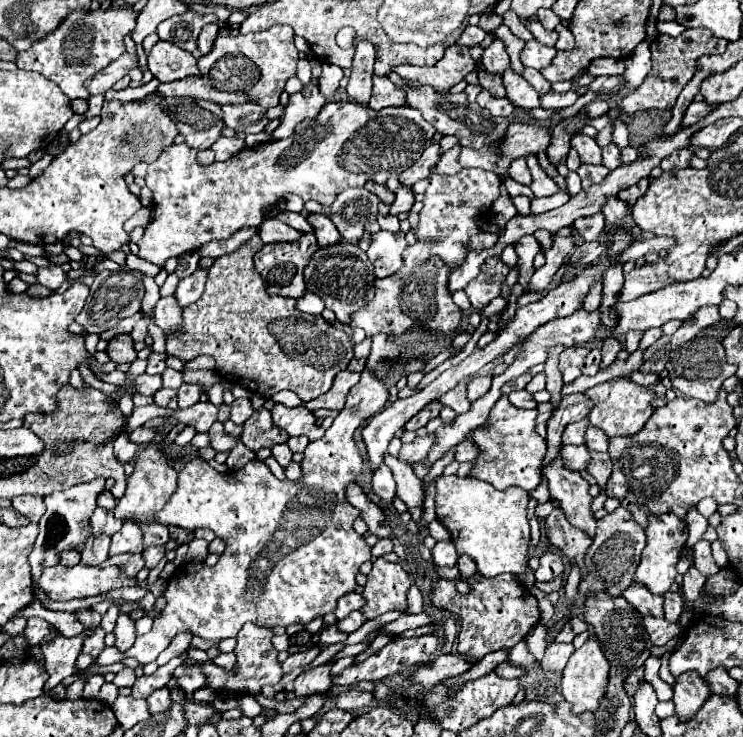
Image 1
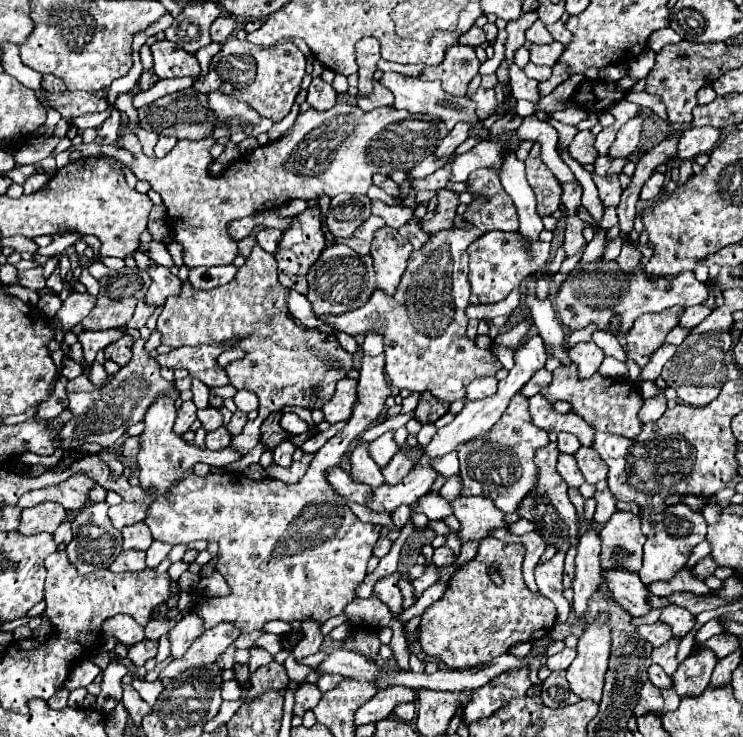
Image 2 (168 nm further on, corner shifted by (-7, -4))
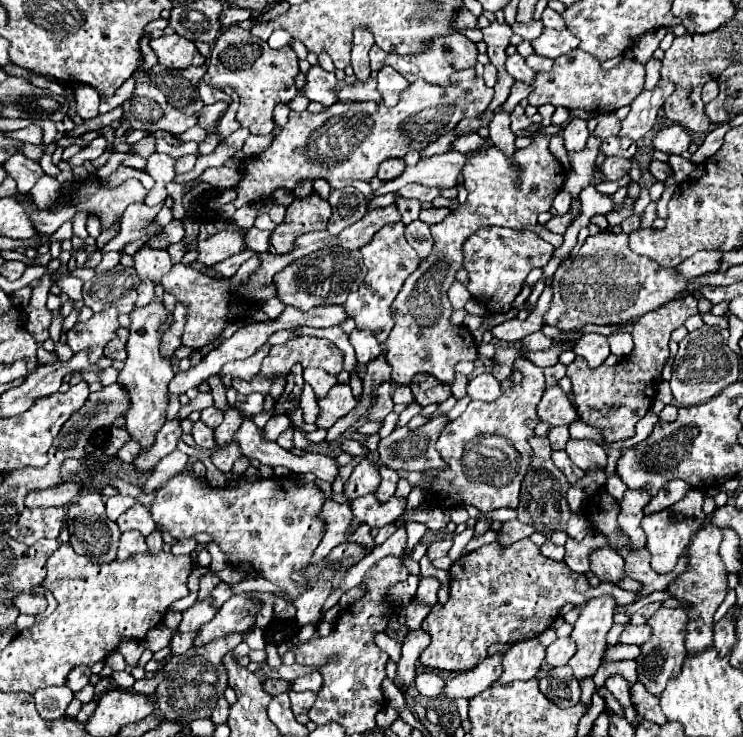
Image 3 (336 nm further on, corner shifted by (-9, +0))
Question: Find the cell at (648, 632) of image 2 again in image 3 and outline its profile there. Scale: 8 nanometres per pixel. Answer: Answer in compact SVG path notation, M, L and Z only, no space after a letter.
M628 625L620 635L620 643L642 645L650 639L650 635L652 635L652 629L648 625Z

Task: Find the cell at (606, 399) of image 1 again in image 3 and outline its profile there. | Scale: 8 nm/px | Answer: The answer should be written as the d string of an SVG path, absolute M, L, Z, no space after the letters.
M682 297L640 317L640 321L632 325L632 337L636 339L634 351L628 357L624 357L616 367L600 365L596 369L590 369L582 357L576 357L568 365L566 377L572 381L574 405L580 413L580 419L588 425L602 429L604 439L610 443L632 437L636 421L642 419L646 411L652 407L652 397L656 393L654 381L662 373L664 361L668 359L670 333L678 329L694 313L698 313L698 301L694 297Z

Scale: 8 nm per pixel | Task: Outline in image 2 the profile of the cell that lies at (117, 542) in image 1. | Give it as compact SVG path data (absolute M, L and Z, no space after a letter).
M144 521L122 529L122 537L124 537L124 549L146 551L154 541L152 533L150 533L150 529L148 529L148 525Z

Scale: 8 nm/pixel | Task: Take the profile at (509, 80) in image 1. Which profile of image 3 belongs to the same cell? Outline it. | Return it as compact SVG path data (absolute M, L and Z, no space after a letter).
M514 53L512 57L508 57L508 61L506 61L506 69L508 69L508 73L510 73L516 81L522 81L522 83L526 83L526 85L532 85L532 83L534 83L536 73L524 63L522 55Z

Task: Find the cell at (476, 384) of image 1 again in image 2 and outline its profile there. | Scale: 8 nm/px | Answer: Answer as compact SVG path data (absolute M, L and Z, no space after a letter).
M476 377L466 389L466 401L478 401L482 397L490 397L496 393L498 379L496 377Z

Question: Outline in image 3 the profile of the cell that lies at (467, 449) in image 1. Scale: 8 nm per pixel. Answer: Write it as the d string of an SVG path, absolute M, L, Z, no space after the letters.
M438 415L434 417L430 423L410 431L408 427L398 427L394 429L388 437L380 439L378 443L378 455L380 455L380 463L398 471L398 469L406 469L406 471L428 471L428 469L438 469L438 471L444 471L448 469L446 461L440 457L440 453L436 451L436 442L440 437L440 431L442 427L448 424L448 417L446 415Z

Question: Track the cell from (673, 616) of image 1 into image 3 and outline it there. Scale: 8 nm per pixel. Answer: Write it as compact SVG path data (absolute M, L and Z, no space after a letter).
M660 607L648 619L648 625L652 627L652 637L642 645L642 655L638 657L638 681L642 681L652 695L660 695L664 691L664 687L668 685L668 681L672 677L676 677L682 669L682 663L686 659L684 639L686 639L688 621L690 621L690 617L682 607L678 607L678 609Z

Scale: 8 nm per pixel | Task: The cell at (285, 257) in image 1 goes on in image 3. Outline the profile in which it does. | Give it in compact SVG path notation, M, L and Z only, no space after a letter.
M312 193L306 199L294 199L288 207L286 217L270 237L270 253L284 255L294 249L294 243L300 235L316 229L326 229L330 219L330 205L318 193Z

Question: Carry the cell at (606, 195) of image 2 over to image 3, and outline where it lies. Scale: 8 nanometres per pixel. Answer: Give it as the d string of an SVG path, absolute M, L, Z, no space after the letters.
M608 157L604 163L602 163L602 175L606 181L618 181L622 179L624 175L630 173L630 167L632 163L630 161L622 161L620 157Z

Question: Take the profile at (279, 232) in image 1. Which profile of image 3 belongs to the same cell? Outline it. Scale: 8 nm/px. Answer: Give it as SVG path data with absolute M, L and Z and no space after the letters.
M252 227L246 233L246 245L248 245L248 249L252 249L256 253L268 251L268 241L270 241L270 231L260 231L260 229Z

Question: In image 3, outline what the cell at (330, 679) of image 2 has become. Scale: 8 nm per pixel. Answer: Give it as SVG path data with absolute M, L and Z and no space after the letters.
M318 671L308 673L308 675L292 681L292 689L294 691L318 691L320 685L322 685L322 677L320 677Z

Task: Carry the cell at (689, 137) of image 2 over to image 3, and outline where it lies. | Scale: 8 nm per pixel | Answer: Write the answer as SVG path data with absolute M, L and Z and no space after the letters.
M680 125L664 127L654 139L654 147L668 155L682 155L684 151L688 151L690 143L692 143L692 135Z

